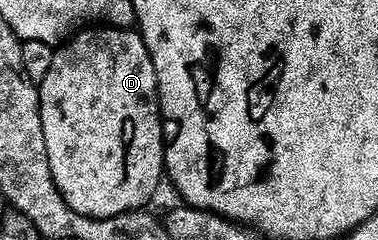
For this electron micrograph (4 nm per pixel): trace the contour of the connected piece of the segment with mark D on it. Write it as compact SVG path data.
M91 26L71 37L56 51L53 58L53 70L45 74L45 78L38 85L39 105L41 106L41 126L45 130L45 150L49 150L49 170L53 170L53 178L69 206L77 210L77 214L104 220L120 216L126 212L138 212L148 207L147 203L155 196L159 183L165 180L165 165L163 154L165 151L165 121L163 111L159 105L159 83L157 70L153 66L153 58L145 46L142 35L138 31L110 26Z

